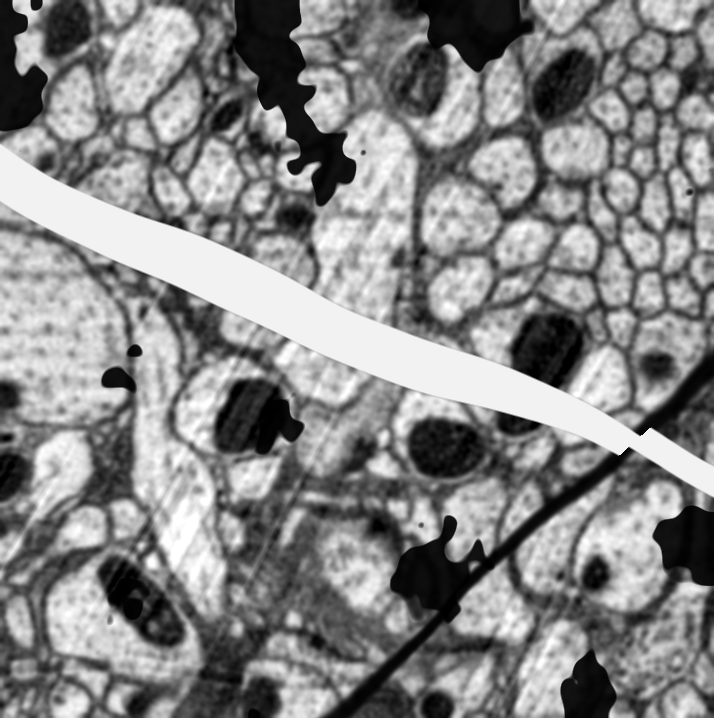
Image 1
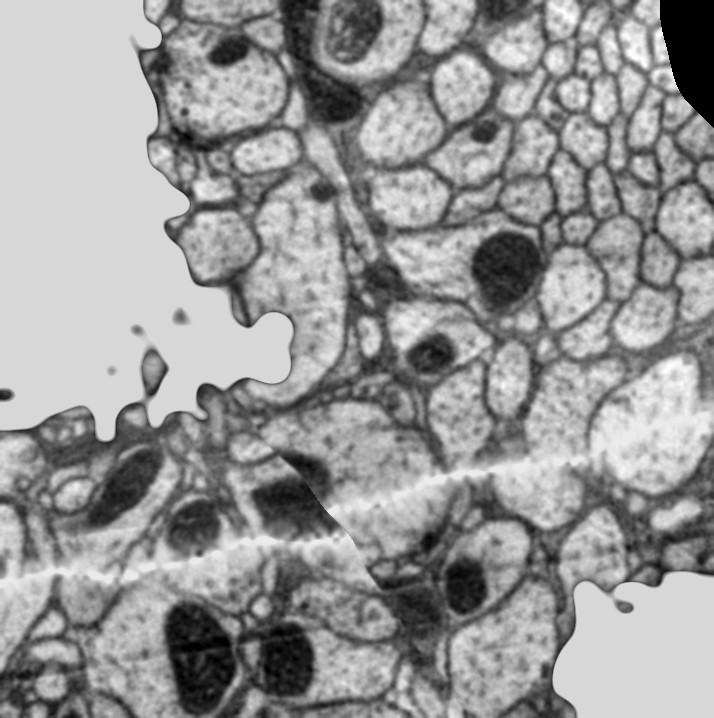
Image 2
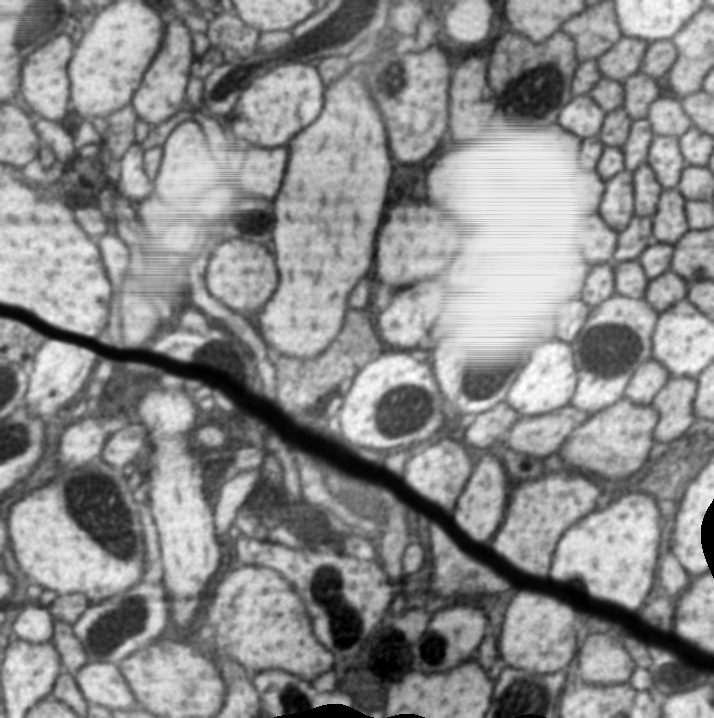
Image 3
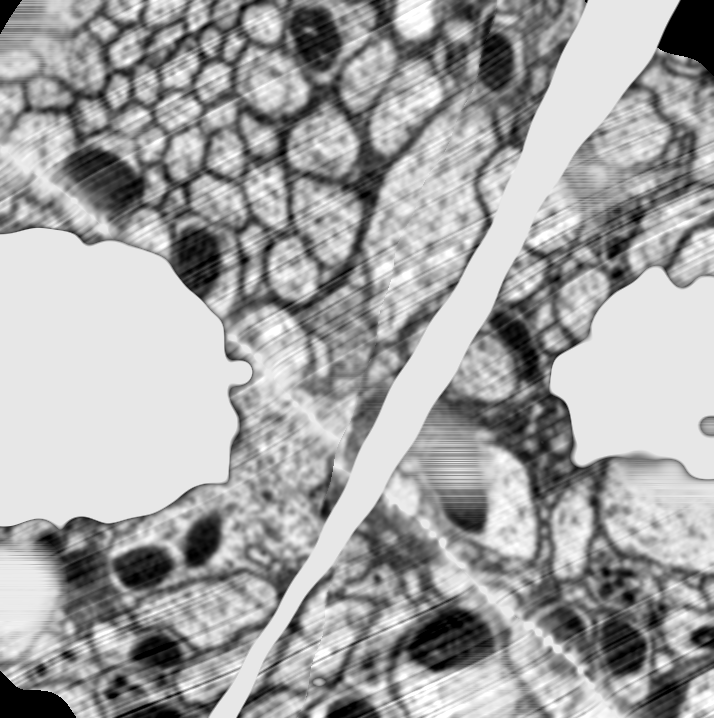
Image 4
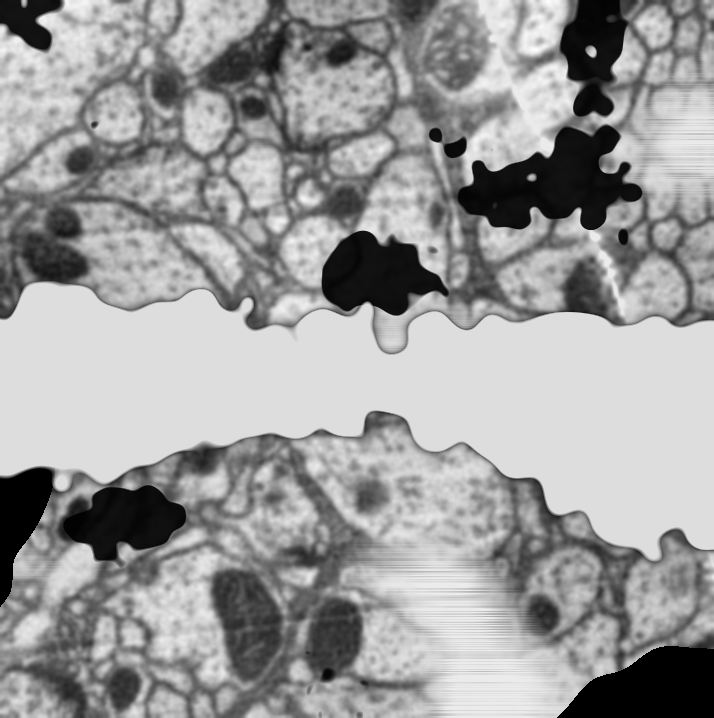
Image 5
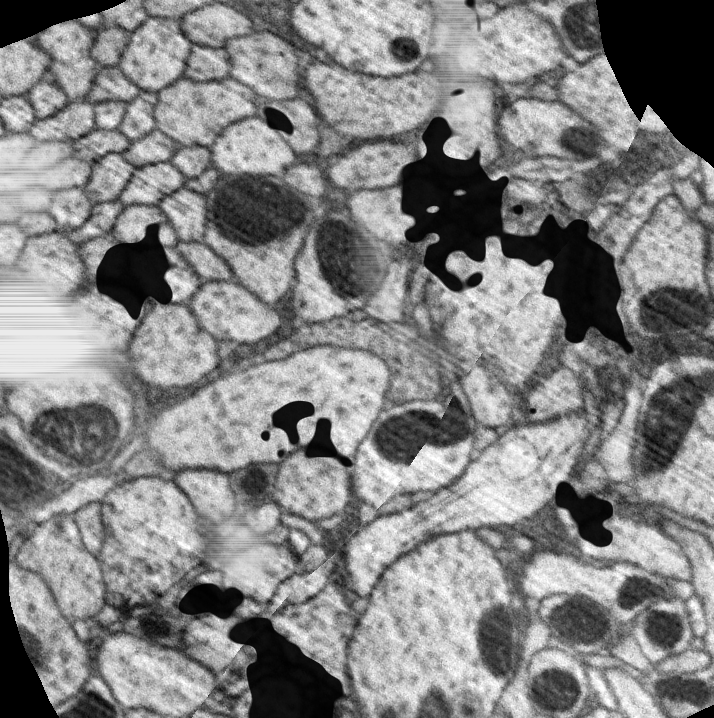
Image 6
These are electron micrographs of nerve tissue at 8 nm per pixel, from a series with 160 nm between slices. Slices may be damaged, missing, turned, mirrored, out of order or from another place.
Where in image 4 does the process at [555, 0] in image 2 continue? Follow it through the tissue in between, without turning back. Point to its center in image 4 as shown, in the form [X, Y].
[262, 23]

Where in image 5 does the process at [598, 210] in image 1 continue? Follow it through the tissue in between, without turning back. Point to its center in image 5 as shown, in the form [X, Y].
[641, 121]

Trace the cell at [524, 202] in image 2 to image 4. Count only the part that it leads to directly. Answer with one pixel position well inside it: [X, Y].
[218, 200]

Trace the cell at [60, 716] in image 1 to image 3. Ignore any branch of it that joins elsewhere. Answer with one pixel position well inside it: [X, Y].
[36, 625]

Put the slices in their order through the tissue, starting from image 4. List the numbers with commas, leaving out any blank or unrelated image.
4, 3, 1, 6, 5, 2

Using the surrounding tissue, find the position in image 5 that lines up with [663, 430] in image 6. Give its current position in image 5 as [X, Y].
[228, 578]

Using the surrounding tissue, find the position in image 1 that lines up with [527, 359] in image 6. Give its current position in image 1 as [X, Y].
[272, 538]

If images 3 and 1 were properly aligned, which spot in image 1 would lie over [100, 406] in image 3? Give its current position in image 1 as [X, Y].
[113, 487]

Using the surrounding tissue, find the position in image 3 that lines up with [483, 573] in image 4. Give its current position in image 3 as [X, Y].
[136, 406]

